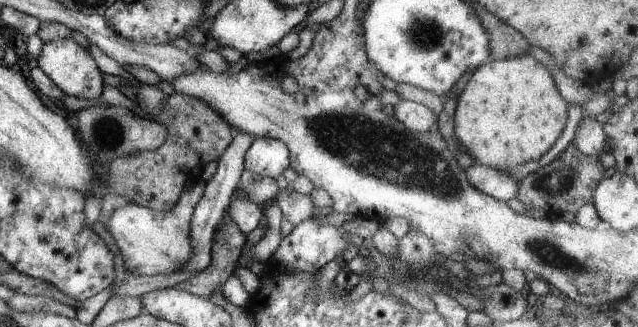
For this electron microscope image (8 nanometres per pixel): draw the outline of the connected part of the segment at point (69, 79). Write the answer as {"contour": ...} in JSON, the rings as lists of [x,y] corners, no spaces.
{"contour":[[[72,37],[44,42],[42,51],[36,61],[49,79],[58,85],[67,95],[80,98],[98,98],[104,90],[104,73],[93,60],[89,49],[76,43]]]}

